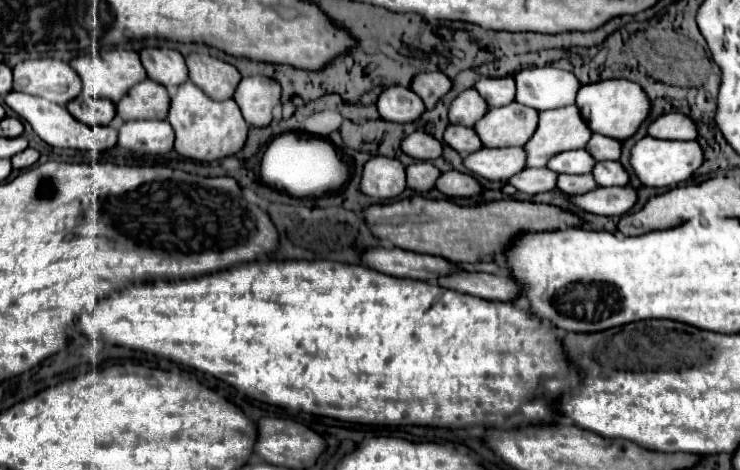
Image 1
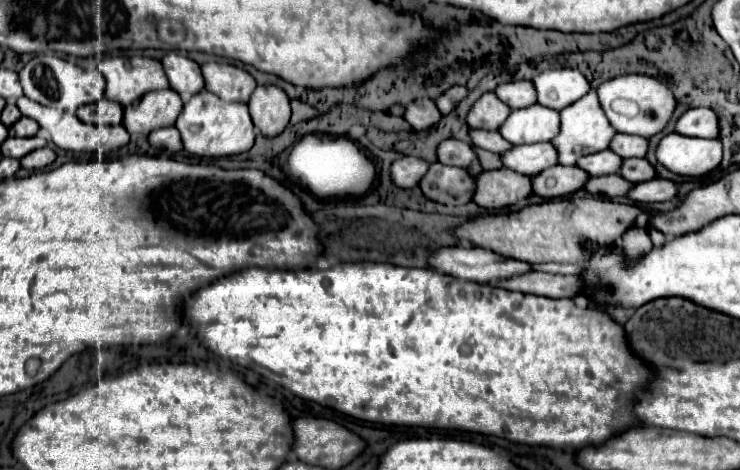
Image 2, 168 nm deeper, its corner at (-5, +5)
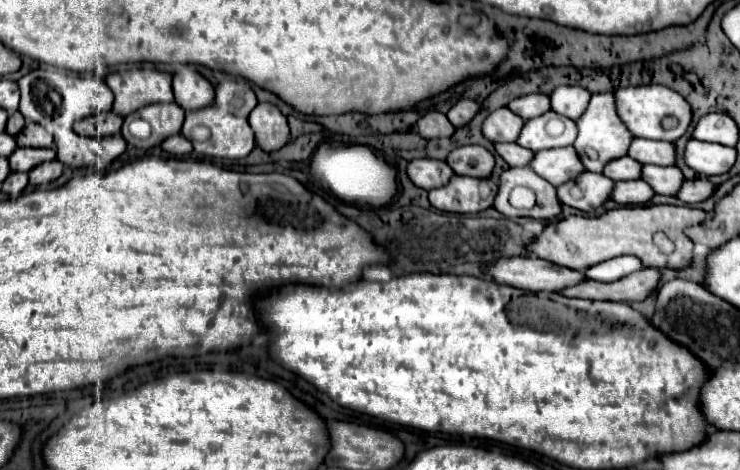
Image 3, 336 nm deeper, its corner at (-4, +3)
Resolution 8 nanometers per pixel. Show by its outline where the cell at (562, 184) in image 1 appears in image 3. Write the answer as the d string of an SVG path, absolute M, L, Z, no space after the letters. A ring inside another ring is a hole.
M619 181L613 191L613 201L619 205L643 205L653 199L655 191L643 181Z

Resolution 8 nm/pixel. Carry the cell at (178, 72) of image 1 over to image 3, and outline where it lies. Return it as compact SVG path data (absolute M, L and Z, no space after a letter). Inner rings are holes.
M183 65L175 71L173 91L175 103L181 105L185 113L191 113L191 109L203 109L203 105L211 105L215 99L213 85L189 65Z

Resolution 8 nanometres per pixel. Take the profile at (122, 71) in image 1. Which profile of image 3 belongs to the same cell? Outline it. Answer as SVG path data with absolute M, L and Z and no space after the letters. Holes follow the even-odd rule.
M131 69L123 73L111 73L105 81L115 93L113 111L121 117L127 117L143 105L173 101L169 73L155 69Z

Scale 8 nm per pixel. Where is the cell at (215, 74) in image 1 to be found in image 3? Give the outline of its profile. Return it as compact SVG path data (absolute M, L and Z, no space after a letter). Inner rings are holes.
M233 77L233 79L221 81L217 85L215 105L231 115L247 119L251 109L255 109L255 105L257 105L257 97L245 79Z

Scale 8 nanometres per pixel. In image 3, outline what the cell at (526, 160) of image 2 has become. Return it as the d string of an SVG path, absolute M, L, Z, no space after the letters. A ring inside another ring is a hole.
M573 147L545 149L535 153L535 159L531 161L531 169L555 187L585 173L583 163L579 161L579 155L575 153Z

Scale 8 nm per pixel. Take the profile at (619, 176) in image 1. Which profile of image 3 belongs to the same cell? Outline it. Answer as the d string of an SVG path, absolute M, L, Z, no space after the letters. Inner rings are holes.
M645 165L643 167L643 181L647 181L655 189L655 193L675 197L675 193L679 193L679 185L683 185L685 177L679 167Z

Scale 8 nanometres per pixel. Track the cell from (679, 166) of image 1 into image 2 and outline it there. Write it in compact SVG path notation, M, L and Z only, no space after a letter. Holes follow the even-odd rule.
M670 133L658 143L656 161L676 175L706 175L722 161L722 143L718 139L696 139Z

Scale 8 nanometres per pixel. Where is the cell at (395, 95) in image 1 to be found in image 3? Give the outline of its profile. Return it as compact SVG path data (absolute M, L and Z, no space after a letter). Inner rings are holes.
M431 111L419 119L417 131L423 139L441 139L441 137L451 137L455 133L455 127L443 113Z

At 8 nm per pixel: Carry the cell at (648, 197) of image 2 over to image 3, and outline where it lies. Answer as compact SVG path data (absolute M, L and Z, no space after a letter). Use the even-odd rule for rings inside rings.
M695 179L695 181L685 181L681 191L677 193L677 199L681 199L683 203L689 205L697 205L709 197L713 197L717 185L713 185L709 179Z

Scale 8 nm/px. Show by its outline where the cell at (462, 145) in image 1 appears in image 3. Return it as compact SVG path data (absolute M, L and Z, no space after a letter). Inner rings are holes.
M499 143L495 145L495 149L511 167L527 167L531 163L531 157L535 155L531 149L523 149L517 143Z

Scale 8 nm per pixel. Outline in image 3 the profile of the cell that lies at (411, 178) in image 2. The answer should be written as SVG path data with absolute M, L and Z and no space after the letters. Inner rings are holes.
M413 159L407 165L407 173L411 177L411 181L421 187L421 189L437 189L447 185L447 181L455 175L453 169L445 163L445 161L437 161L437 159Z

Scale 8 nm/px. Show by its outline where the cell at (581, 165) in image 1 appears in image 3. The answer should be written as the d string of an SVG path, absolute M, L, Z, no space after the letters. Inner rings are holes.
M621 157L621 159L613 159L609 165L605 165L603 175L607 175L607 177L613 179L613 181L631 181L631 179L641 179L641 177L639 177L641 169L643 169L643 165L641 165L639 161L635 161L635 159L631 159L631 157Z

